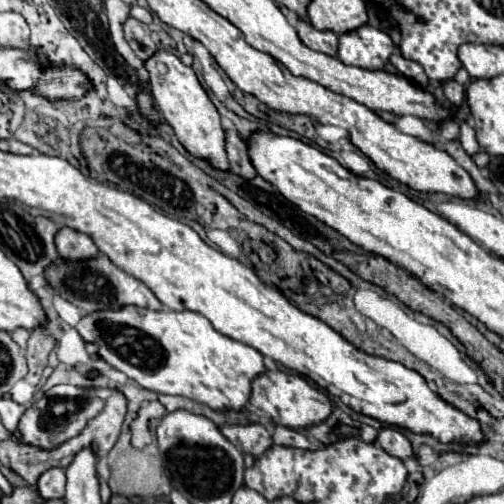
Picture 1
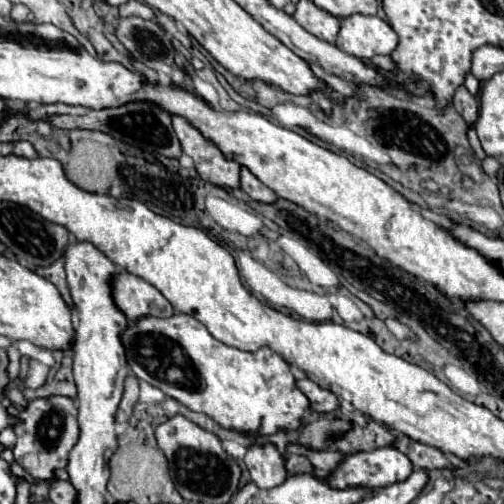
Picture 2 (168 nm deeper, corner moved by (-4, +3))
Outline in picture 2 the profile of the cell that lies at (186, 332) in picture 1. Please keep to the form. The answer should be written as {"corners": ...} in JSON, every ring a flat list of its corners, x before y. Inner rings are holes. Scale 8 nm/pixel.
{"corners":[[191,315,169,319,143,317,123,333,127,361,133,375,161,389,195,413,205,413,225,429,257,433,267,415,279,417,279,431,295,431,309,409,309,399,299,391,283,357,263,347,247,353,217,341,203,323]]}

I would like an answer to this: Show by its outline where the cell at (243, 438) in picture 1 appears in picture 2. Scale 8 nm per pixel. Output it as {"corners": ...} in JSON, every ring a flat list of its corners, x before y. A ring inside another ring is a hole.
{"corners":[[271,445,249,447,245,455,245,465,251,473,251,481,261,489,277,487,287,479,285,461]]}

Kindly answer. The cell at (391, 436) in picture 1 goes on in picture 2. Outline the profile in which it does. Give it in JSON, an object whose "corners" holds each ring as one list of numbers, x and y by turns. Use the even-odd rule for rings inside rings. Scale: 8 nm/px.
{"corners":[[401,435,395,441,395,447,399,451,403,451,411,459,413,465,423,467,427,471,431,471,431,469,449,469,449,471,457,469,457,463,453,463,443,451,439,451,435,447,429,447,429,445,423,445,419,441,413,441,405,435]]}

